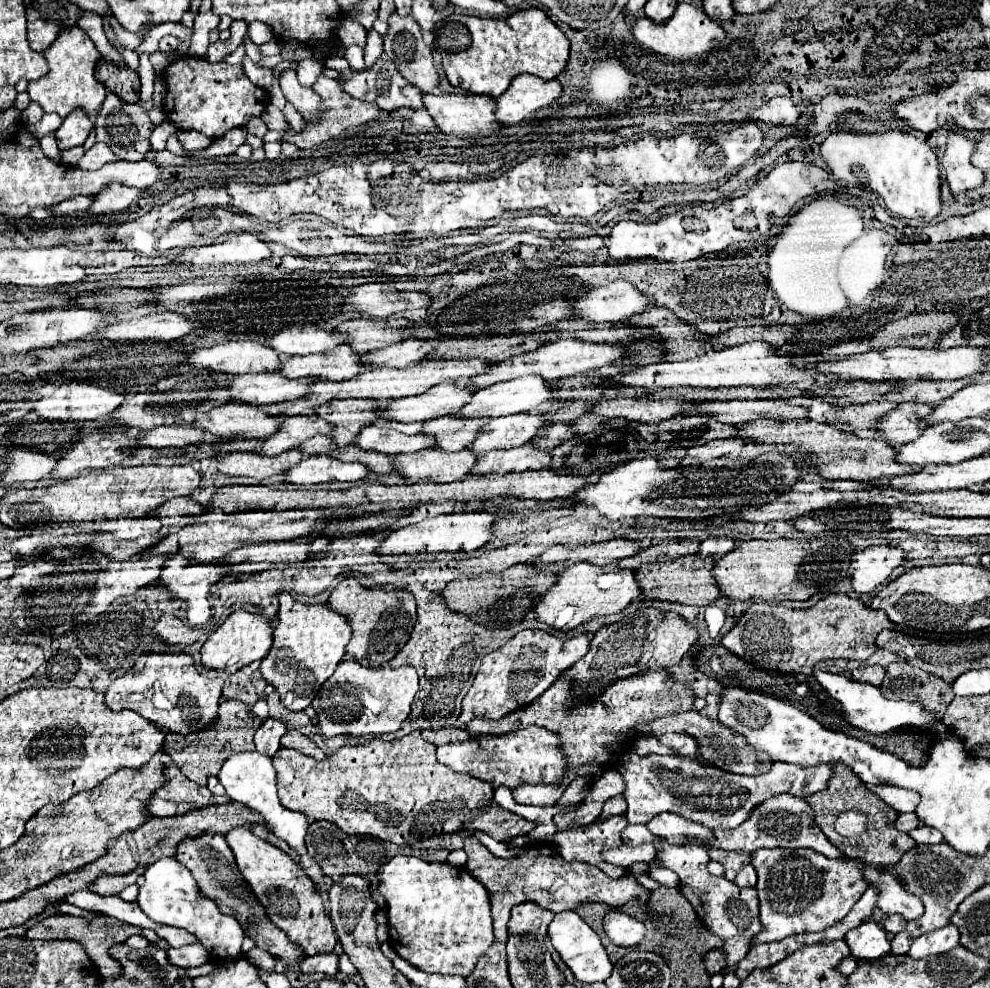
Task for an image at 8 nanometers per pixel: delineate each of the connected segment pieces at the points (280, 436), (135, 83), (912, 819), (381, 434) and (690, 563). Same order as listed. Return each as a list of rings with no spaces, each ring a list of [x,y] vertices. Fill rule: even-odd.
[[[302,415],[288,417],[280,431],[264,441],[264,445],[258,449],[264,455],[280,455],[292,447],[298,447],[302,441],[308,441],[316,435],[330,435],[332,425],[328,425],[324,419],[314,421],[302,421]]]
[[[102,57],[100,65],[96,65],[96,79],[100,83],[104,83],[106,89],[116,93],[120,99],[124,99],[128,103],[138,103],[140,77],[128,65],[116,65]]]
[[[900,813],[898,819],[896,819],[896,827],[900,831],[906,831],[906,833],[912,831],[912,829],[916,829],[918,823],[920,823],[920,819],[916,817],[916,813]]]
[[[380,425],[364,427],[362,433],[354,439],[354,443],[362,449],[372,449],[372,451],[392,453],[392,455],[412,453],[412,451],[420,451],[436,445],[436,441],[432,441],[432,437],[424,437],[424,433],[404,435],[392,429],[384,429]]]
[[[682,555],[664,563],[644,563],[636,571],[636,579],[642,587],[644,599],[668,599],[686,605],[708,605],[720,597],[720,587],[716,587],[714,583],[712,569],[714,569],[714,557]]]

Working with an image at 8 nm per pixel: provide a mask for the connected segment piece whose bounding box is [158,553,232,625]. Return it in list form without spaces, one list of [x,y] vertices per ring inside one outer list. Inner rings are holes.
[[[176,553],[162,565],[162,575],[160,575],[158,583],[168,587],[174,593],[174,597],[186,601],[186,617],[188,617],[190,625],[204,625],[210,617],[208,593],[210,593],[212,585],[216,585],[226,575],[226,571],[230,567],[232,565],[228,565],[228,563],[196,563],[194,559],[186,559],[186,557],[182,557],[182,553]]]

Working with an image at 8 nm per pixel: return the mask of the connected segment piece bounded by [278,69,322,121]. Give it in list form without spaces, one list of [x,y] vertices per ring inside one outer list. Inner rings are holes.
[[[288,69],[288,71],[282,71],[280,77],[280,89],[284,93],[284,97],[300,111],[300,115],[304,119],[310,119],[314,121],[320,113],[320,107],[322,107],[322,99],[308,87],[302,87],[296,79],[296,71],[294,69]]]

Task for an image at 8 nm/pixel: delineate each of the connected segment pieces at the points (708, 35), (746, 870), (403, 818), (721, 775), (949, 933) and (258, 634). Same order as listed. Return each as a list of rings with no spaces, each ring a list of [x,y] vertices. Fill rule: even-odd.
[[[678,3],[676,13],[664,25],[656,25],[656,21],[650,21],[648,17],[636,19],[632,25],[632,35],[644,47],[648,47],[660,55],[672,57],[672,59],[688,59],[698,53],[710,51],[724,39],[722,27],[716,21],[712,21],[702,9],[692,7],[688,3]]]
[[[746,865],[738,871],[734,883],[738,887],[754,887],[756,885],[756,869],[752,869],[752,865]]]
[[[412,731],[402,739],[382,741],[380,737],[362,739],[356,745],[344,745],[334,755],[324,761],[316,761],[296,749],[280,749],[274,755],[274,769],[278,773],[278,795],[280,803],[292,811],[304,811],[312,819],[326,819],[336,823],[348,835],[372,835],[396,845],[410,845],[416,839],[428,839],[432,835],[452,833],[460,829],[484,831],[496,841],[512,841],[516,835],[530,833],[536,823],[526,821],[502,809],[494,799],[486,803],[484,781],[468,775],[456,773],[436,761],[436,745],[422,739],[420,731]]]
[[[624,753],[624,759],[618,761],[618,771],[624,779],[624,797],[628,803],[626,817],[630,823],[648,823],[654,815],[670,811],[682,815],[684,819],[696,821],[708,829],[734,829],[748,813],[760,805],[764,799],[790,793],[796,797],[806,797],[816,791],[822,791],[832,775],[832,765],[802,767],[784,761],[774,761],[772,769],[764,775],[732,775],[716,767],[698,765],[698,761],[674,755],[636,755]]]
[[[948,923],[940,929],[934,929],[914,939],[908,955],[912,959],[924,959],[928,955],[940,955],[950,949],[956,949],[958,945],[960,945],[960,931],[956,931],[956,925]]]
[[[236,609],[204,641],[202,651],[200,651],[202,653],[202,665],[206,665],[208,669],[226,669],[228,673],[236,673],[238,669],[246,667],[248,663],[266,657],[266,653],[272,649],[272,633],[274,633],[272,621],[268,621],[264,615]]]

